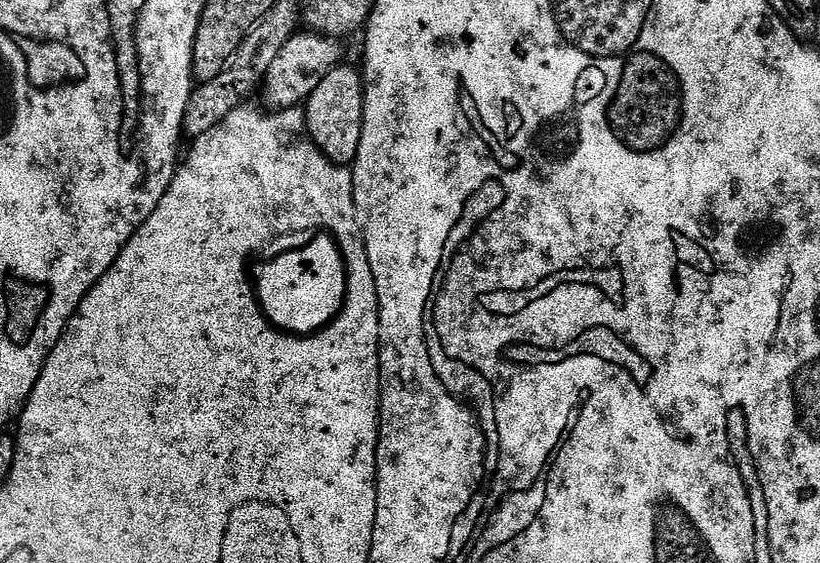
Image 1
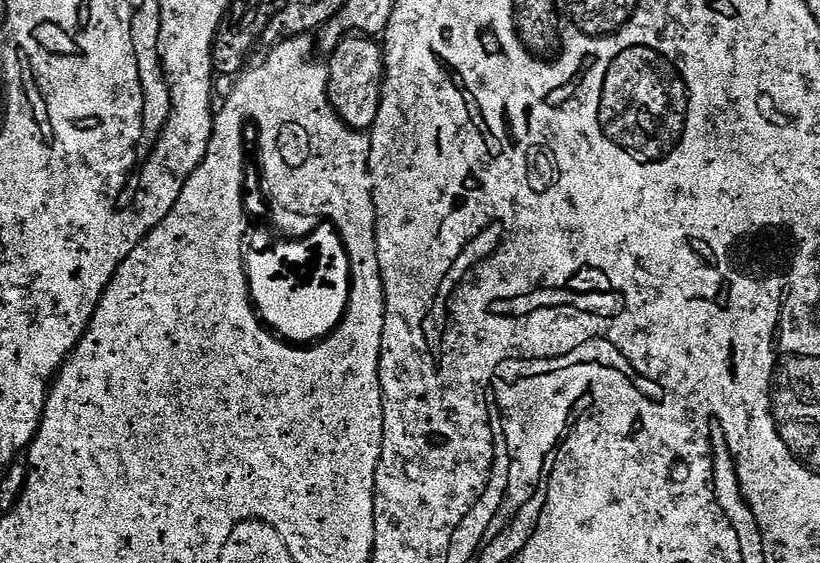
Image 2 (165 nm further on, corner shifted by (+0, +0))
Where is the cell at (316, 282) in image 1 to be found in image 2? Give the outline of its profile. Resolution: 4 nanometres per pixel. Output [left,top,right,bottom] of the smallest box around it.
[262,211,352,338]

